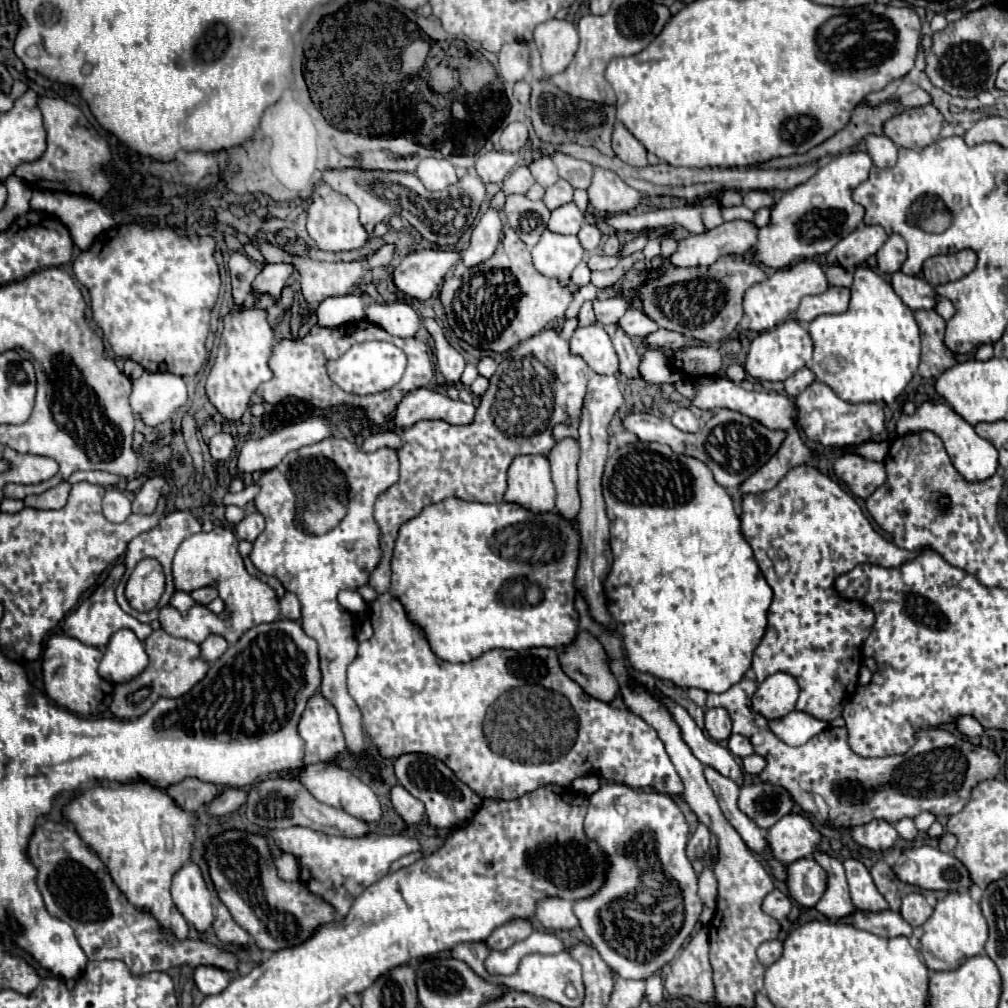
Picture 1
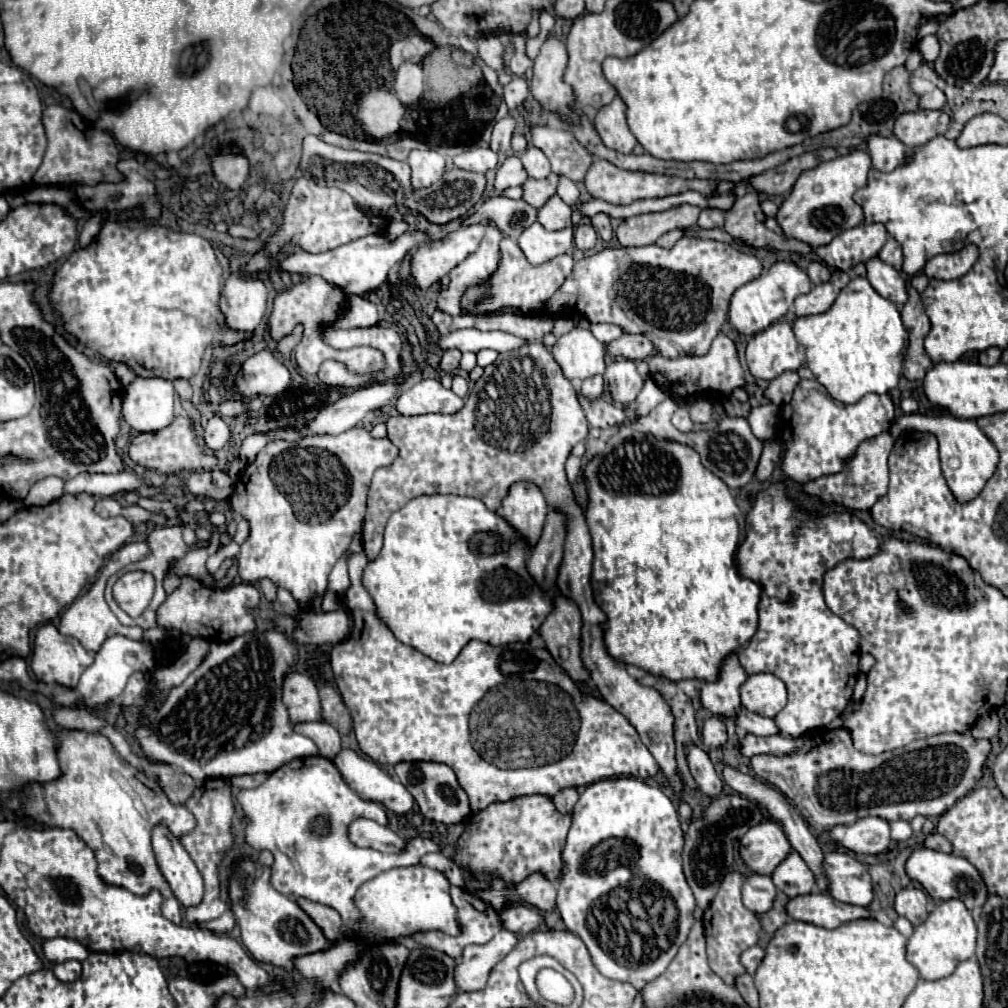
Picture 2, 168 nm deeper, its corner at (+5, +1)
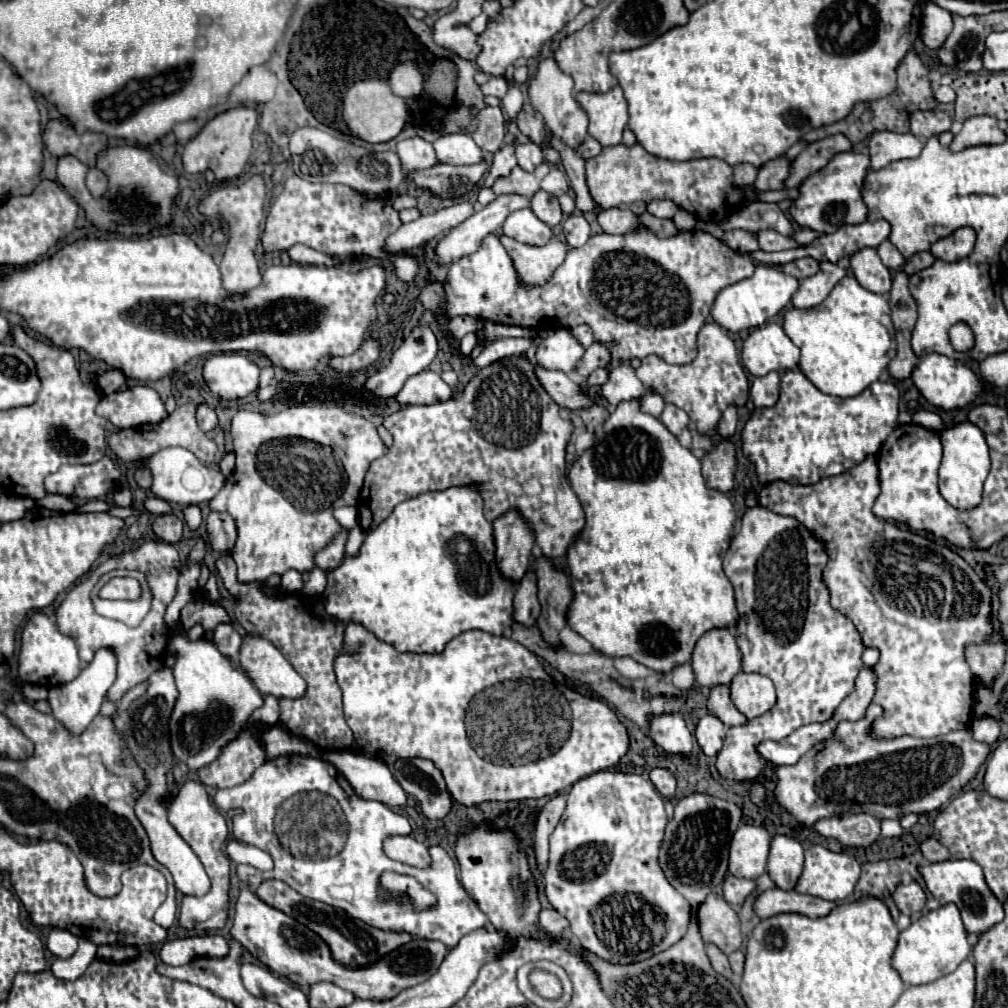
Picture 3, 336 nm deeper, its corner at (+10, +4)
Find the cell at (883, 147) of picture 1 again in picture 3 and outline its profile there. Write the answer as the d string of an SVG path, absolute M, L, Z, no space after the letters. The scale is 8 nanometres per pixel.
M875 132L869 138L871 168L879 170L893 160L917 158L921 154L921 148L923 148L923 142L917 136L913 136L911 132L907 132L907 134Z

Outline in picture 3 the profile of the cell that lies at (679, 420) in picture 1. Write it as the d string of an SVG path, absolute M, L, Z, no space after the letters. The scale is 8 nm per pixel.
M665 404L659 420L667 426L667 430L669 430L673 436L679 436L681 430L689 426L689 416L687 416L681 408L677 408L677 406L673 406L673 404Z

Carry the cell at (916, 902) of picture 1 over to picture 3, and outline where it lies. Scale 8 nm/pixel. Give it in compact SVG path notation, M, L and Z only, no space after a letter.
M915 880L911 884L907 884L907 886L899 884L897 890L893 892L893 900L895 900L897 908L903 914L911 916L911 918L919 916L921 910L925 908L925 892L923 892L923 888Z

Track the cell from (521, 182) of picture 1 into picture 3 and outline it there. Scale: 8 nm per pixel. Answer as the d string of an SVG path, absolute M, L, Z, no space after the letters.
M505 144L505 146L501 146L501 150L495 152L495 156L493 156L493 164L491 164L489 176L485 178L485 186L489 188L489 186L495 182L495 178L507 176L513 166L517 166L515 146L513 146L513 144Z

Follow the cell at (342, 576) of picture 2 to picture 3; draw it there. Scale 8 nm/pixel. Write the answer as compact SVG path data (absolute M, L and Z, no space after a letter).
M313 568L313 572L307 574L307 582L303 584L303 592L307 592L307 596L321 596L325 586L327 586L325 570Z

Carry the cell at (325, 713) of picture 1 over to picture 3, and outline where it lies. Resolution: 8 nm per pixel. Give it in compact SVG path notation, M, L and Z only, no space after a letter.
M257 634L243 636L243 644L239 650L239 668L243 672L249 672L249 678L253 680L253 684L257 684L257 690L261 694L271 694L275 698L299 698L305 694L305 688L307 688L305 680L293 670L293 666L275 648L275 644L263 636L257 636Z

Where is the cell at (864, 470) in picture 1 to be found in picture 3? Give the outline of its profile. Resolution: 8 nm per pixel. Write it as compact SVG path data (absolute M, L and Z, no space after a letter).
M867 456L861 464L857 464L855 468L839 474L839 476L831 476L831 478L823 478L821 482L817 484L809 484L809 486L793 486L793 484L787 484L787 482L771 482L767 484L761 494L759 494L759 504L763 508L769 508L771 512L777 512L779 516L793 516L797 518L805 528L809 528L809 532L813 532L813 536L817 540L825 540L825 550L827 550L827 556L829 556L829 564L825 568L825 574L823 574L823 580L831 592L831 606L839 612L843 612L845 616L849 616L853 620L853 624L857 626L857 630L861 632L863 636L863 642L865 646L869 648L879 648L881 652L881 658L879 662L875 664L875 672L877 672L877 692L875 692L875 698L873 702L883 706L883 716L877 718L873 722L873 734L881 736L881 738L893 738L893 736L901 736L901 734L911 734L911 736L919 736L919 738L931 738L931 736L941 736L945 732L951 732L951 730L959 730L959 728L967 728L969 722L971 722L971 710L973 710L973 686L975 686L975 680L973 680L973 674L965 662L965 656L963 656L963 650L965 646L969 644L981 644L985 642L985 638L993 632L991 624L989 624L989 614L991 614L991 590L989 586L973 572L973 568L959 556L955 554L953 550L949 550L947 546L939 546L935 544L933 540L925 538L925 536L919 536L919 534L911 534L907 530L901 530L897 528L893 522L887 522L887 520L881 520L877 518L871 509L873 504L880 494L879 484L879 472L877 472L877 462L875 462L875 456Z

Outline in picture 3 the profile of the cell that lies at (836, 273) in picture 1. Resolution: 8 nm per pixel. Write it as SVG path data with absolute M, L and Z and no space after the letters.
M805 256L805 258L799 258L799 260L793 260L789 264L783 264L781 266L785 274L797 278L797 280L805 280L809 276L813 276L817 270L819 270L819 262L813 260L811 256Z

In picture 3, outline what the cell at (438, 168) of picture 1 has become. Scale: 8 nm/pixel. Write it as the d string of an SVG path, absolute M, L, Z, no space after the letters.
M419 136L401 140L397 144L397 156L401 158L403 170L407 170L407 172L409 170L425 170L425 168L431 168L437 164L431 142L423 140Z

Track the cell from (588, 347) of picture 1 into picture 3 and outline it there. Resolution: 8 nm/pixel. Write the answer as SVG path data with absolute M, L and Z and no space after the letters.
M559 328L537 346L535 358L537 364L547 370L561 370L569 374L581 360L583 352L585 348L569 334L569 330Z

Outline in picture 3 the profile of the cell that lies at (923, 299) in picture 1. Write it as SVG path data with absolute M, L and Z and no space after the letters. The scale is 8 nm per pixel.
M861 248L851 258L851 272L863 288L869 288L877 294L889 294L891 290L891 272L877 256L875 248Z

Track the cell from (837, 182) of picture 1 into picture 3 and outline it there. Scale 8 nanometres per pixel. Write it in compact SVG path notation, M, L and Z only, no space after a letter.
M859 152L837 154L823 170L809 176L799 198L791 206L791 216L801 228L811 228L823 234L837 232L845 224L861 224L867 220L867 206L863 202L863 186L869 168L869 156Z

